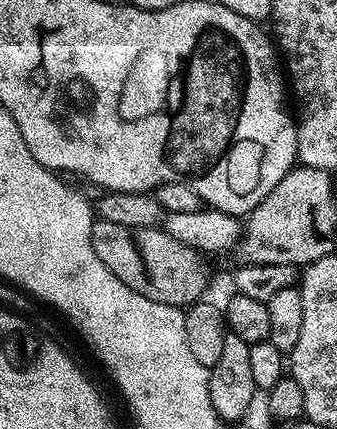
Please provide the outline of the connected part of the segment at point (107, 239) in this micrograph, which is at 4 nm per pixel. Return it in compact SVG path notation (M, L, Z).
M94 220L93 246L95 255L131 291L151 299L155 303L188 307L194 301L206 296L205 288L209 285L209 273L205 270L202 254L196 249L187 247L187 243L179 243L164 228L146 228L134 232L116 223Z

